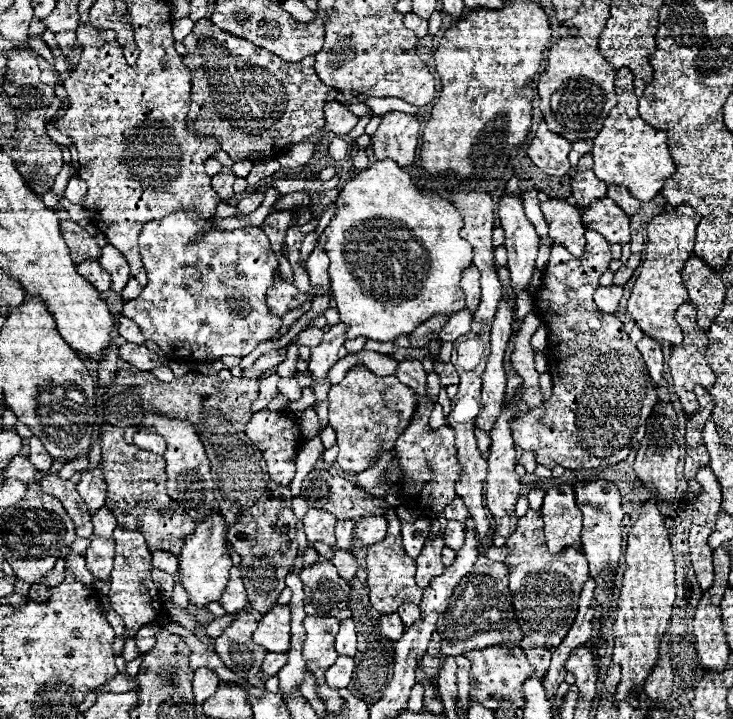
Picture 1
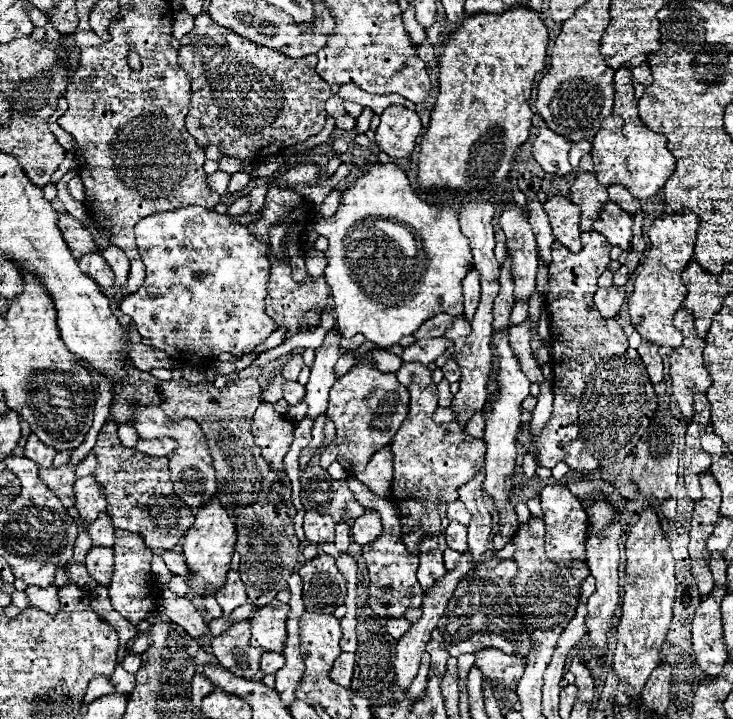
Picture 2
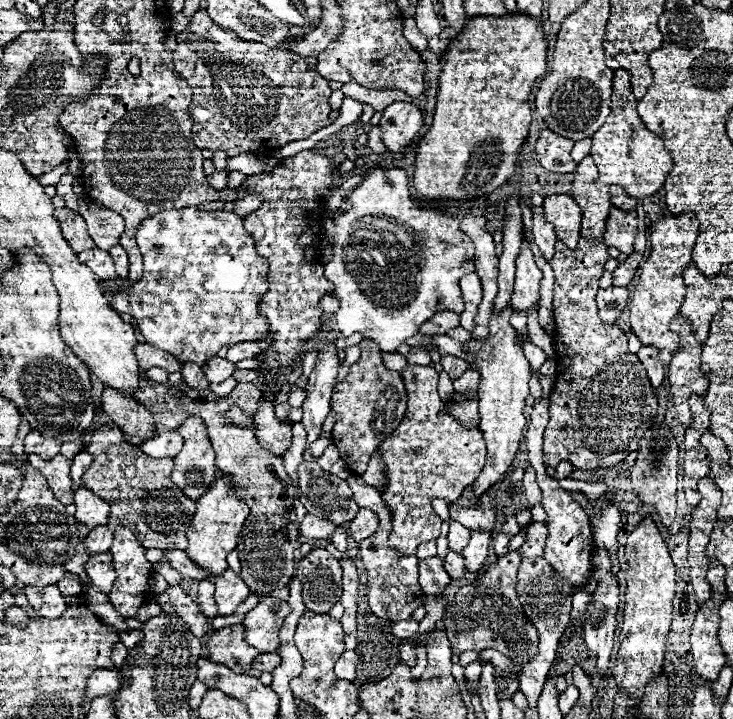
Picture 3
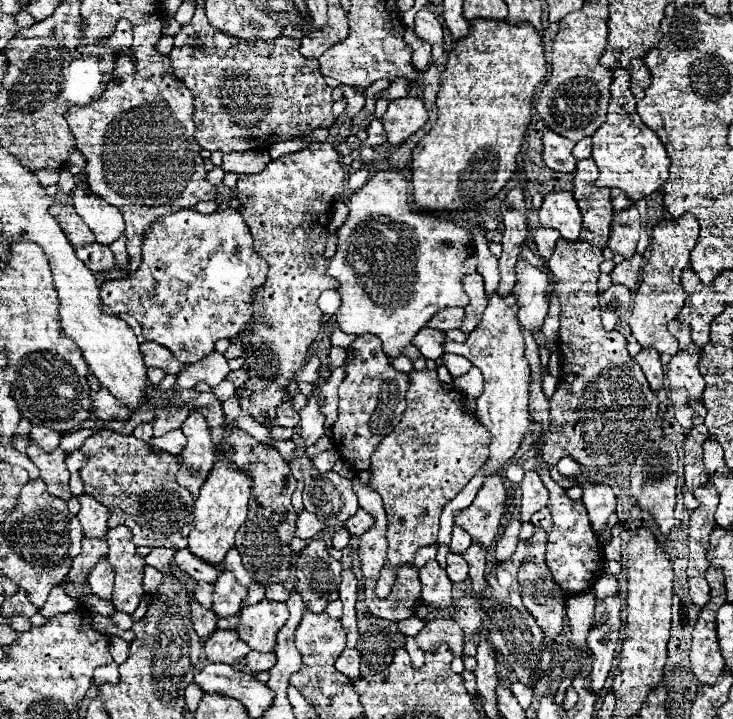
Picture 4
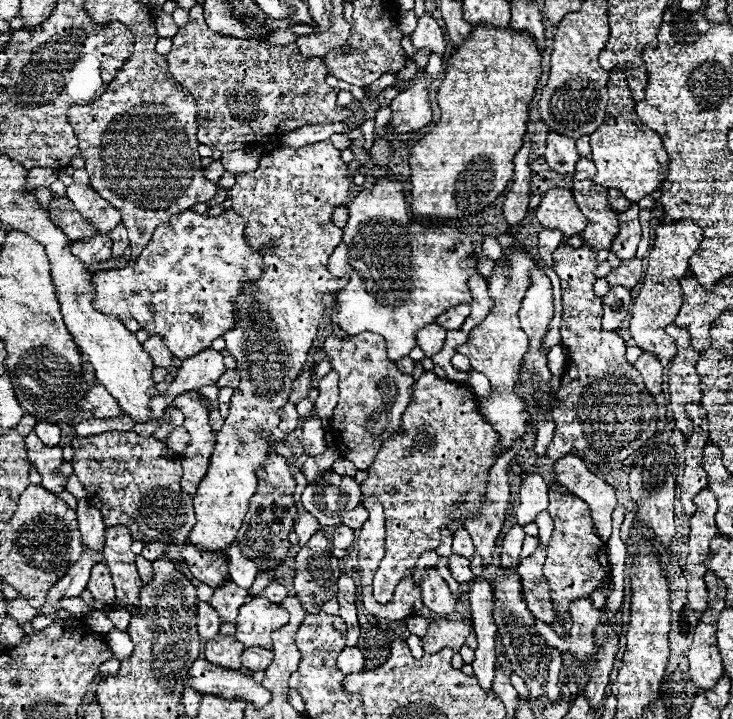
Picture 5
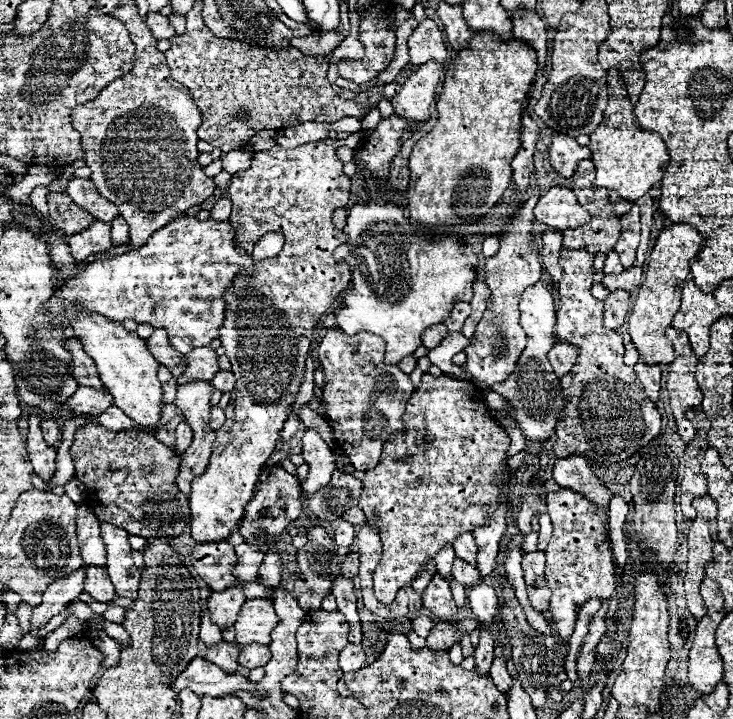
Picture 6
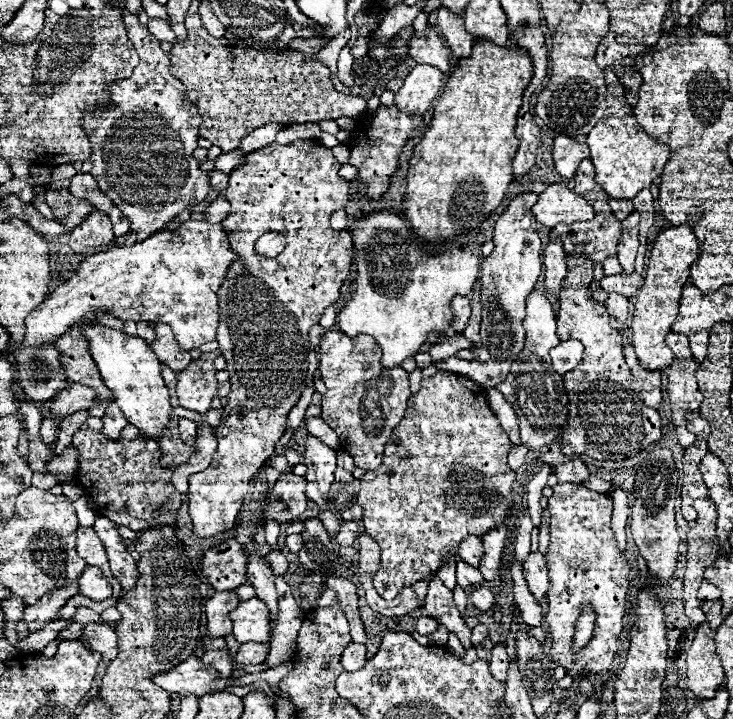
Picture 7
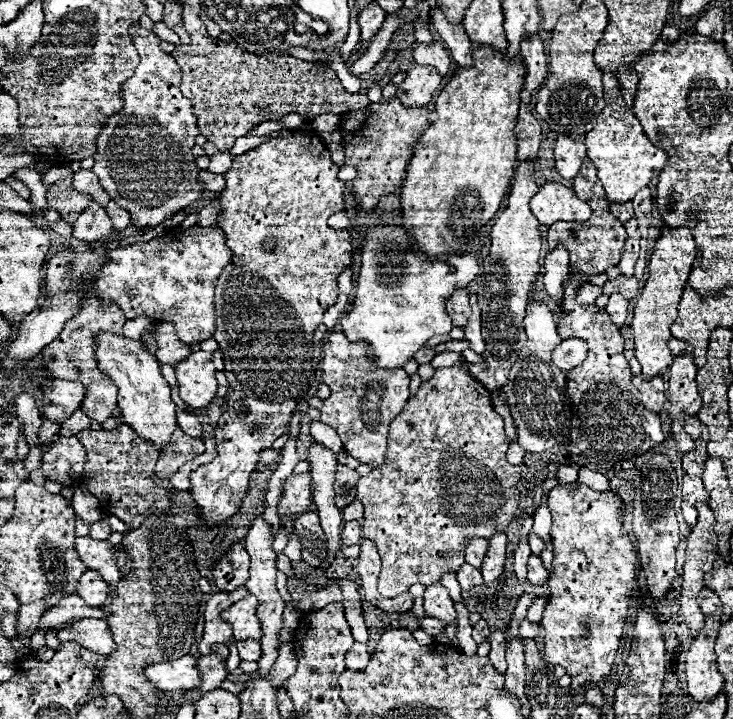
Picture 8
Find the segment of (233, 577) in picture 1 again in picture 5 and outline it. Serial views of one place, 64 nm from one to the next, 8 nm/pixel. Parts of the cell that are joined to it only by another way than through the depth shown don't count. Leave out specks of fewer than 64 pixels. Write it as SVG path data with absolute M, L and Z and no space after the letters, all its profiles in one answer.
M228 580L224 586L214 590L210 606L218 612L222 622L234 622L238 618L238 608L246 602L248 602L248 590Z

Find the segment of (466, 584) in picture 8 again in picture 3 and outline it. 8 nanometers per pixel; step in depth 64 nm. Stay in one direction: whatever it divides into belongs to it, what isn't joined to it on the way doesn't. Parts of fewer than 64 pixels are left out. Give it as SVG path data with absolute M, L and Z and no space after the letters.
M448 552L444 558L444 570L450 574L452 580L458 580L466 574L466 566L464 566L464 558L458 552Z

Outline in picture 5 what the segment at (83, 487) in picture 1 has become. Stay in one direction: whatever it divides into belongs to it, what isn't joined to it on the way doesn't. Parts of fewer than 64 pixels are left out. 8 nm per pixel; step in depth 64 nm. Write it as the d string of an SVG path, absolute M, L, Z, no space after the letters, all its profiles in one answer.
M80 498L76 514L78 514L78 528L80 528L80 538L84 548L90 552L102 552L106 526L102 522L100 510L94 508L88 498Z

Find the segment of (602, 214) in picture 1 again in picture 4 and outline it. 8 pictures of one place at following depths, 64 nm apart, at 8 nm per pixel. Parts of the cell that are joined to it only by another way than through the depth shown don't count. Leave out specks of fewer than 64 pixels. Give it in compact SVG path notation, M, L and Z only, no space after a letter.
M630 206L630 210L622 210L614 214L614 228L610 232L608 248L614 254L620 254L624 258L632 258L636 254L636 242L640 234L640 220L636 206Z

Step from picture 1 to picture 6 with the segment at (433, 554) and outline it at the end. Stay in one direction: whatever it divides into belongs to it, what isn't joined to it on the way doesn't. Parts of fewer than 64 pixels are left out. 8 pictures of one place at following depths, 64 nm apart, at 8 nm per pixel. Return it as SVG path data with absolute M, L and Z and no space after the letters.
M438 574L432 578L432 582L428 584L428 588L422 594L424 600L424 608L430 610L438 620L448 622L448 624L456 624L454 616L458 612L454 600L452 600L452 592L446 580L442 580Z

